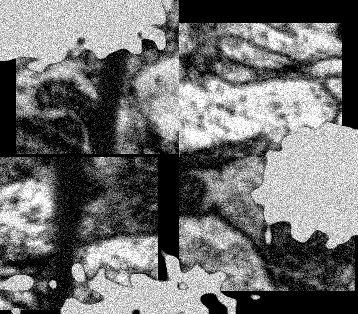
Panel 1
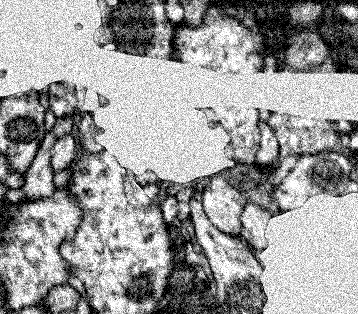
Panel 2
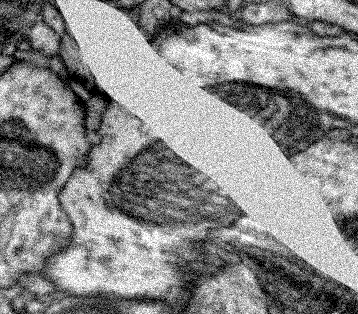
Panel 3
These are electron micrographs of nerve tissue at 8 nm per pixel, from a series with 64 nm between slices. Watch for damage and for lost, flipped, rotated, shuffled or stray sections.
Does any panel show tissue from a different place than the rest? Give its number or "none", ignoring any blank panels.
2

